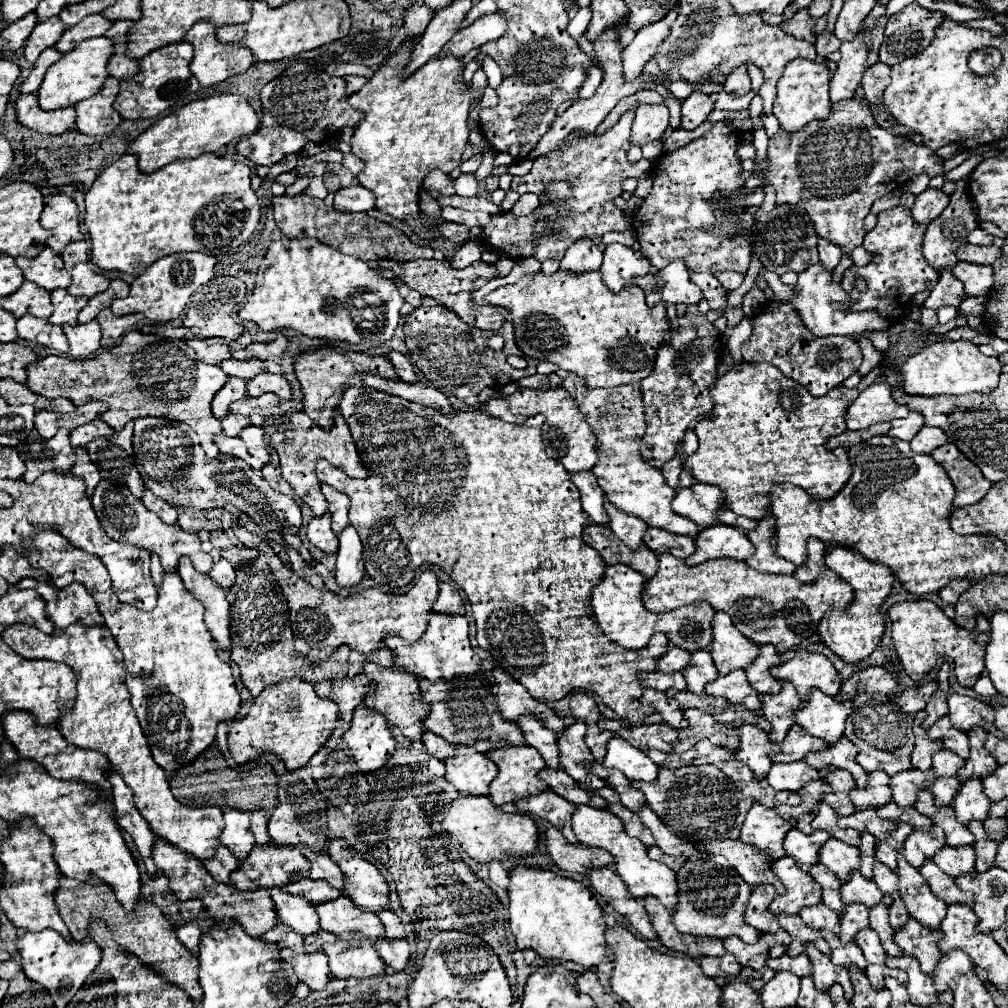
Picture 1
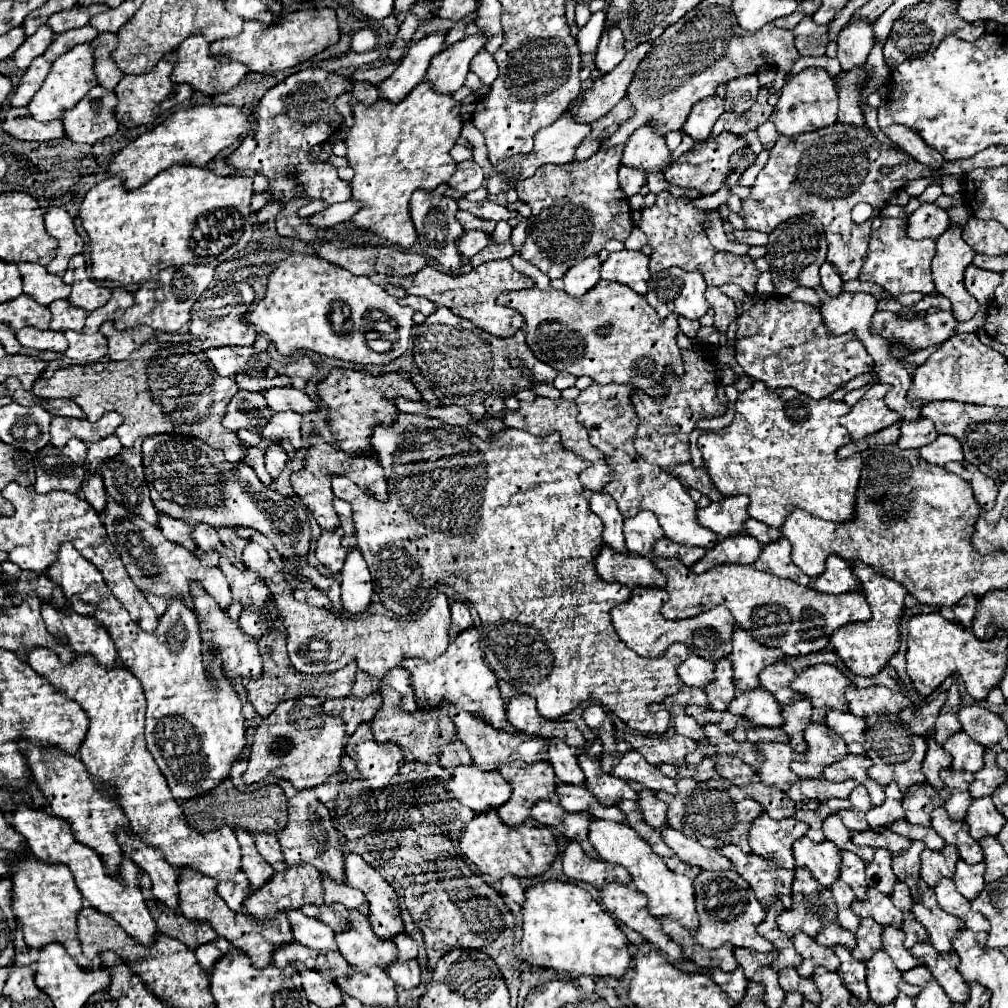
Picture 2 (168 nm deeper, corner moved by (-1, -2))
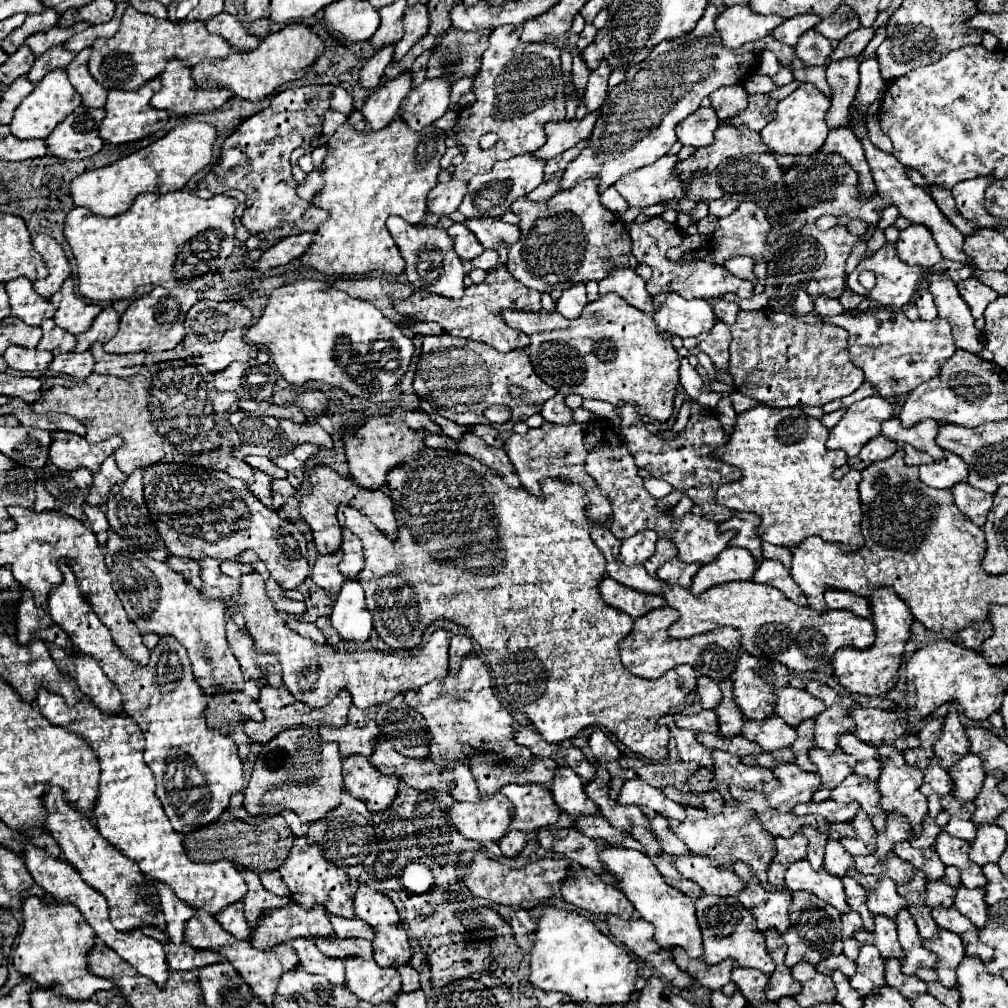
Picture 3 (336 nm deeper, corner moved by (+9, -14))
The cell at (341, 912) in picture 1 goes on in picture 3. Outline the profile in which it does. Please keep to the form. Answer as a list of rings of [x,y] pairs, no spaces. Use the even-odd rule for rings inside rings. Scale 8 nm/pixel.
[[[348,956],[346,966],[346,988],[360,1000],[378,1004],[392,1002],[394,992],[400,992],[400,976],[396,968],[380,968],[372,958]]]

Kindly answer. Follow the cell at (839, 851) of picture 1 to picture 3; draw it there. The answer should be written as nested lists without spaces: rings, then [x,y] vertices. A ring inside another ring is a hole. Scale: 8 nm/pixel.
[[[844,876],[842,882],[844,882],[848,906],[862,916],[864,928],[870,930],[870,926],[874,926],[874,914],[870,914],[870,910],[866,910],[866,890],[852,876]]]

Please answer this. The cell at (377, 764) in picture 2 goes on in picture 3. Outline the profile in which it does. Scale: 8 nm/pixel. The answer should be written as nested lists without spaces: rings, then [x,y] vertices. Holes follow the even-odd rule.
[[[352,754],[342,758],[342,776],[344,788],[358,800],[362,800],[370,812],[386,810],[396,792],[400,780],[396,776],[384,776],[382,772],[374,770],[368,758]]]

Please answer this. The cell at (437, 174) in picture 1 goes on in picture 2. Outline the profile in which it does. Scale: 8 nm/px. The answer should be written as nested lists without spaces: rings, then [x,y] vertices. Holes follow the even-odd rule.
[[[416,190],[412,194],[412,200],[410,200],[410,218],[414,222],[422,254],[428,260],[434,260],[446,274],[460,276],[464,260],[458,254],[456,242],[460,240],[464,230],[462,230],[462,226],[456,220],[456,212],[458,212],[458,204],[456,204],[454,198],[436,196],[434,192],[424,192],[424,190]]]

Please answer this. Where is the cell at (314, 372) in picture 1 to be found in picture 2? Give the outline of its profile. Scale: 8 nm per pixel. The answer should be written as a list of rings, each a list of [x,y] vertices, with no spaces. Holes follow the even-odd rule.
[[[338,368],[338,370],[332,370],[332,374],[324,380],[324,382],[320,382],[318,384],[318,394],[320,394],[320,400],[324,402],[324,406],[330,410],[330,430],[332,430],[332,434],[336,436],[336,440],[352,440],[354,442],[354,448],[352,448],[352,452],[348,452],[348,454],[352,454],[352,456],[364,456],[364,454],[374,454],[372,452],[372,442],[370,442],[370,438],[372,438],[372,434],[374,434],[374,428],[376,426],[388,426],[388,424],[394,424],[396,422],[396,416],[400,414],[398,410],[396,410],[396,398],[398,396],[402,396],[402,398],[408,398],[408,400],[422,400],[422,394],[416,390],[416,386],[412,384],[412,380],[410,378],[406,378],[404,374],[384,374],[384,376],[372,376],[372,374],[368,374],[368,372],[358,372],[358,370],[342,370],[342,368]]]

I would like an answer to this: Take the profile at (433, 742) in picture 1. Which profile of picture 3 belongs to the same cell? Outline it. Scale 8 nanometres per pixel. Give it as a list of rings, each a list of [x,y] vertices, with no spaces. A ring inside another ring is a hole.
[[[456,762],[456,764],[454,764],[454,774],[456,774],[456,788],[452,786],[452,788],[450,788],[450,794],[452,794],[456,800],[478,802],[480,794],[478,794],[476,782],[474,782],[468,766],[462,764],[462,762]]]

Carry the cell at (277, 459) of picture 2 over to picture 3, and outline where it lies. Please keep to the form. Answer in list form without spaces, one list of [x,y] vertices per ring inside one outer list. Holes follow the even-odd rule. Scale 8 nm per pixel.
[[[274,478],[272,480],[272,508],[280,508],[282,502],[292,496],[296,490],[290,486],[286,478]]]

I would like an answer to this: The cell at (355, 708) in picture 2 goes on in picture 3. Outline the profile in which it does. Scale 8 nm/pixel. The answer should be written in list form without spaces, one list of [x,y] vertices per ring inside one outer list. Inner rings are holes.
[[[368,720],[366,726],[362,726],[362,728],[354,726],[354,724],[346,724],[342,728],[320,726],[318,732],[320,732],[320,738],[324,742],[338,742],[340,756],[350,756],[350,754],[370,756],[372,744],[380,736],[380,730],[378,730],[374,720]]]

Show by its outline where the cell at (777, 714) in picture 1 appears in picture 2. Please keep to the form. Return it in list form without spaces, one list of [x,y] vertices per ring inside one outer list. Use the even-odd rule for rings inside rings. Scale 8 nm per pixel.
[[[798,700],[794,704],[788,704],[782,708],[782,716],[784,716],[784,726],[782,730],[790,736],[790,746],[798,752],[804,754],[806,750],[806,742],[804,742],[804,726],[810,724],[810,716],[812,716],[812,706],[808,700]]]

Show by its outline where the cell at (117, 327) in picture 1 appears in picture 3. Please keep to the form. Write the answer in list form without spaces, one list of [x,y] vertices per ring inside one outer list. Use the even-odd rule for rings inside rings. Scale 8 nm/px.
[[[94,342],[90,352],[94,354],[94,374],[114,374],[128,378],[138,372],[138,368],[144,364],[146,352],[134,352],[134,354],[108,354],[102,350],[102,344]]]

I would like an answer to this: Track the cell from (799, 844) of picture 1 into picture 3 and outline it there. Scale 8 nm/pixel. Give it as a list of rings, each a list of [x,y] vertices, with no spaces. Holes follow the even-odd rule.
[[[806,858],[792,862],[786,870],[786,888],[790,892],[808,890],[840,912],[850,910],[850,906],[846,904],[842,880],[838,876],[828,874],[824,868],[814,870]]]

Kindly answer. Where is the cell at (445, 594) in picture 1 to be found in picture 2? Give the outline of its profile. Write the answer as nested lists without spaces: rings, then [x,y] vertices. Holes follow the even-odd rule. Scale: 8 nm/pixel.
[[[454,602],[450,606],[450,612],[452,612],[452,626],[450,626],[450,638],[456,638],[456,634],[460,634],[464,628],[472,628],[474,622],[472,622],[472,616],[470,616],[470,610],[466,604],[462,602]]]

